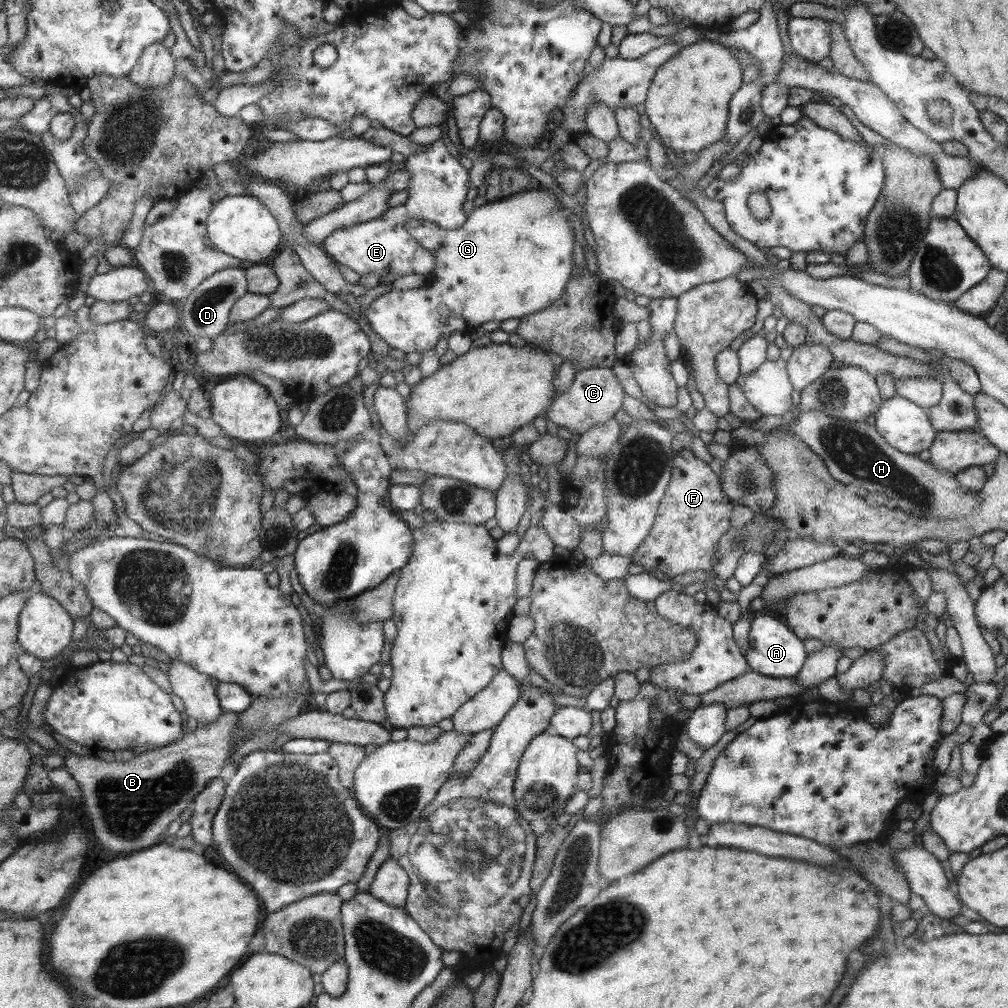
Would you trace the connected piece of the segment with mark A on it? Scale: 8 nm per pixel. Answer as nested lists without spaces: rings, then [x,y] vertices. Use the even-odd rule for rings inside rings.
[[[760,615],[755,617],[750,624],[748,634],[748,650],[746,659],[751,665],[751,670],[771,678],[791,678],[798,674],[805,666],[808,654],[803,650],[803,642],[796,637],[785,624],[771,616]]]

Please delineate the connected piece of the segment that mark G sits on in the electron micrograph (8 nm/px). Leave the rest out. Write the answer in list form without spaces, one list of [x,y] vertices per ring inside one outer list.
[[[545,187],[516,192],[499,201],[486,202],[475,207],[470,219],[455,230],[439,228],[430,220],[412,218],[406,223],[407,232],[424,249],[432,252],[435,265],[432,278],[422,287],[413,290],[391,289],[369,304],[365,312],[371,330],[383,339],[390,349],[409,352],[423,352],[435,347],[437,341],[456,331],[470,334],[483,322],[501,322],[507,318],[521,319],[533,315],[549,304],[559,301],[569,281],[573,268],[573,230],[567,222],[567,214],[553,193]]]

